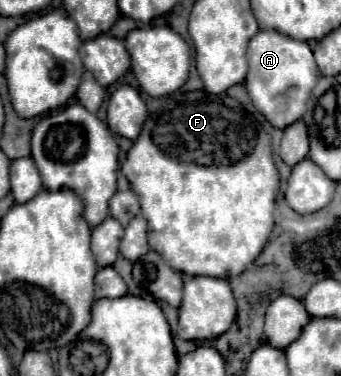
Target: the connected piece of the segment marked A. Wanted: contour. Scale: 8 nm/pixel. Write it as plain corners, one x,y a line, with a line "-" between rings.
261,30
255,38
251,38
247,58
249,74
245,78
245,88
253,106
275,128
287,128
289,124
297,122
305,114
313,86
319,78
319,70
309,44
293,40
275,30

